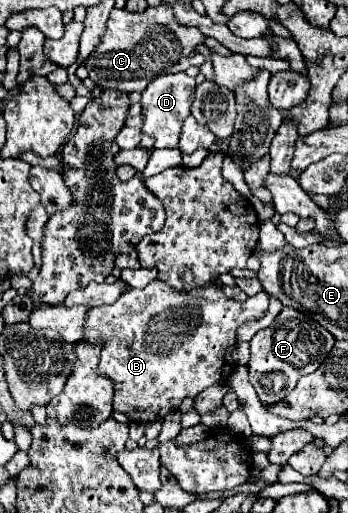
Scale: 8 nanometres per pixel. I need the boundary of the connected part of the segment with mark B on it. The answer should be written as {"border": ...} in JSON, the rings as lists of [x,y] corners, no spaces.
{"border":[[[154,279],[144,289],[128,289],[112,305],[90,309],[84,327],[84,339],[104,341],[98,369],[102,375],[114,381],[114,411],[130,417],[130,421],[164,419],[176,411],[184,397],[196,397],[214,383],[226,383],[234,371],[230,351],[236,345],[236,329],[248,319],[258,319],[268,309],[268,293],[260,291],[248,297],[244,303],[228,299],[220,287],[208,285],[204,289],[192,289],[190,293],[176,291],[160,279]]]}

